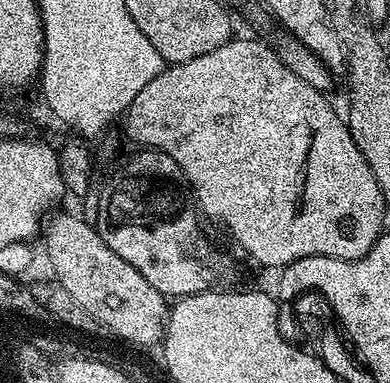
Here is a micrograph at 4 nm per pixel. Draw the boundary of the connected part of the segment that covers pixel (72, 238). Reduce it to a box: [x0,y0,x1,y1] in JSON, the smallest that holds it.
[43,213,167,345]

